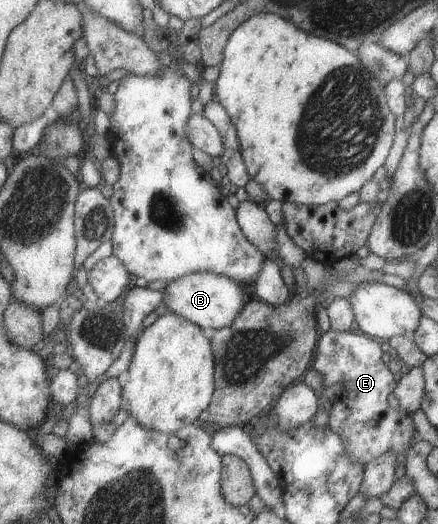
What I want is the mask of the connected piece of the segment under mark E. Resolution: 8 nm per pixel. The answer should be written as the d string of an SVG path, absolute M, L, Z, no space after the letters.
M329 329L327 332L319 333L317 352L312 366L322 379L322 392L317 395L317 398L318 406L329 415L328 428L342 438L350 459L358 461L363 466L386 451L392 451L396 456L403 454L413 431L416 430L409 414L402 409L391 409L388 406L387 396L394 390L397 376L391 374L388 366L381 362L381 354L380 342L364 333L353 334L349 331L338 332Z

